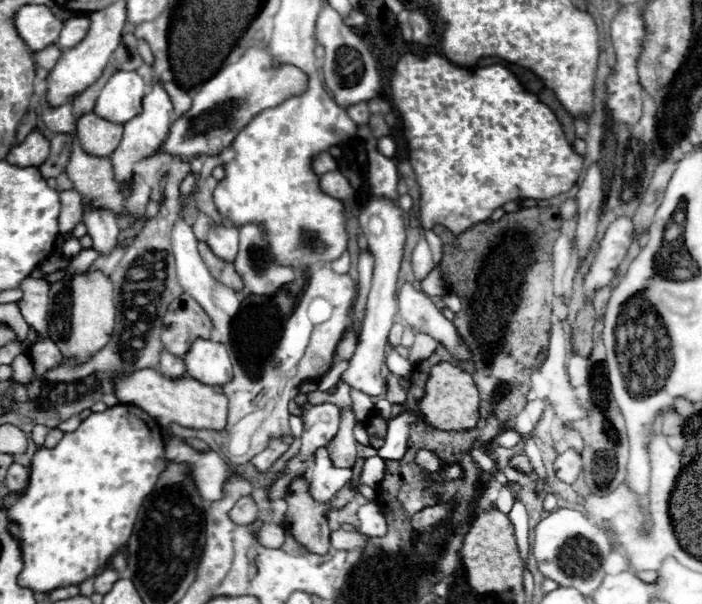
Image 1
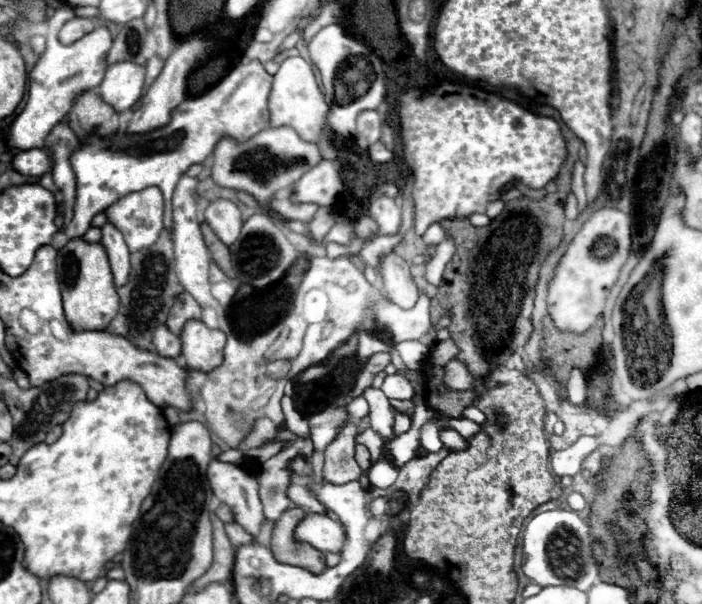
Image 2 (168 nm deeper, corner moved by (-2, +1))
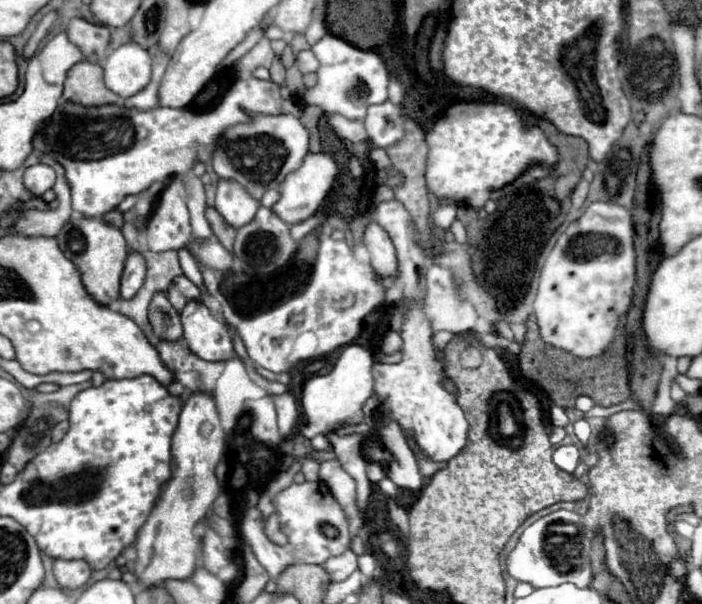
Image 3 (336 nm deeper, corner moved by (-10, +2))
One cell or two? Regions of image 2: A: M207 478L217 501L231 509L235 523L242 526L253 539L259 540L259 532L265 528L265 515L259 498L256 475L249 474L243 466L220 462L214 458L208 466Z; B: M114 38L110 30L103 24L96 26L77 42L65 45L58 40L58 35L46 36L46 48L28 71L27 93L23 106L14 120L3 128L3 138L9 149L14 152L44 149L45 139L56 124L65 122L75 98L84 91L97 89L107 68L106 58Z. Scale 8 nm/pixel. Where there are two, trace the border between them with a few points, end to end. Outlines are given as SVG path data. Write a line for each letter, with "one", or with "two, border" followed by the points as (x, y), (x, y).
A: one
B: one

